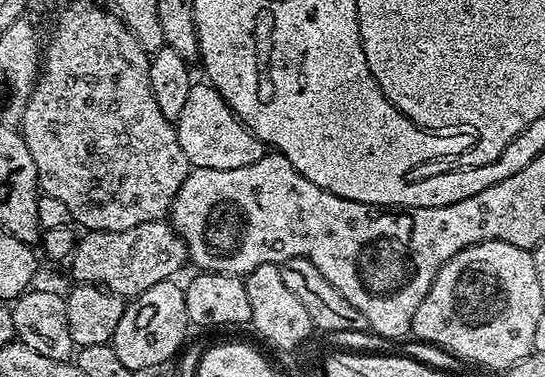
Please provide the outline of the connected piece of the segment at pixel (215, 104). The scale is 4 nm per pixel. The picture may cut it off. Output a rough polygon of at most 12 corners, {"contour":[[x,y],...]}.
{"contour":[[206,81],[192,82],[177,141],[192,168],[241,169],[265,144]]}

